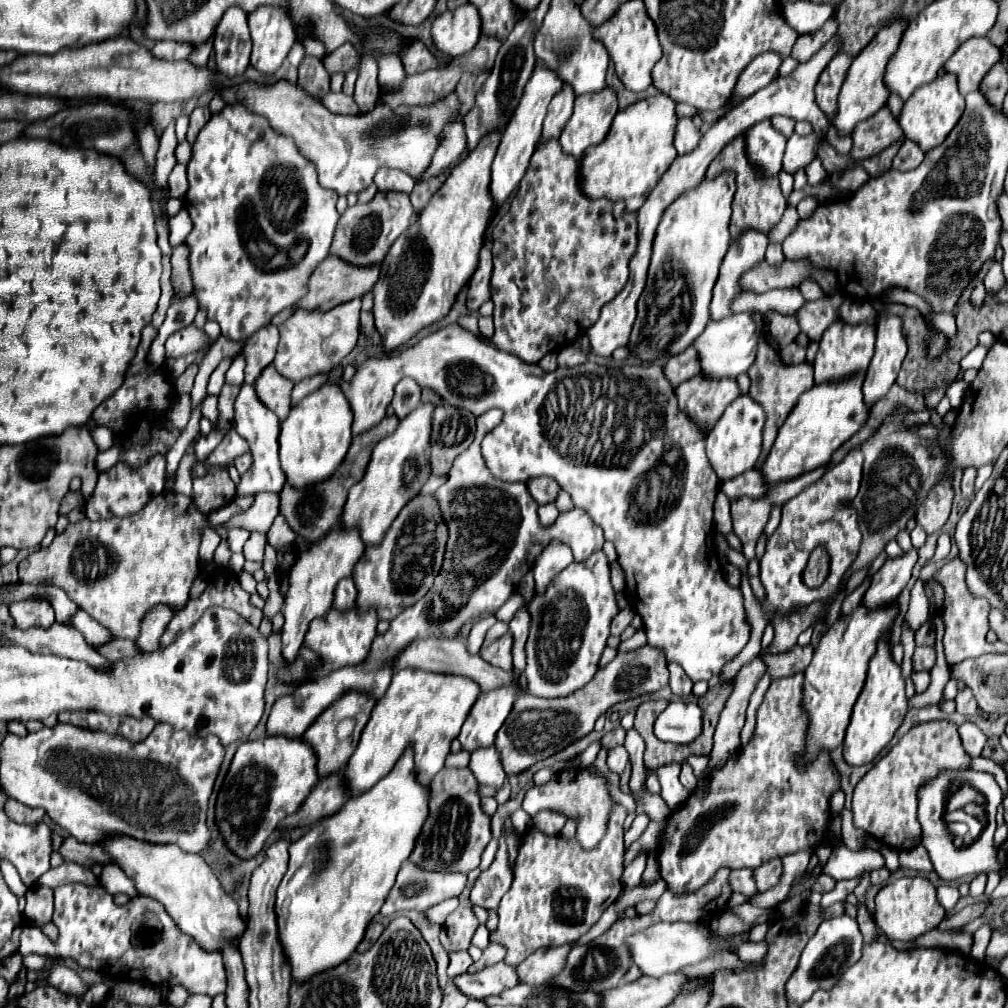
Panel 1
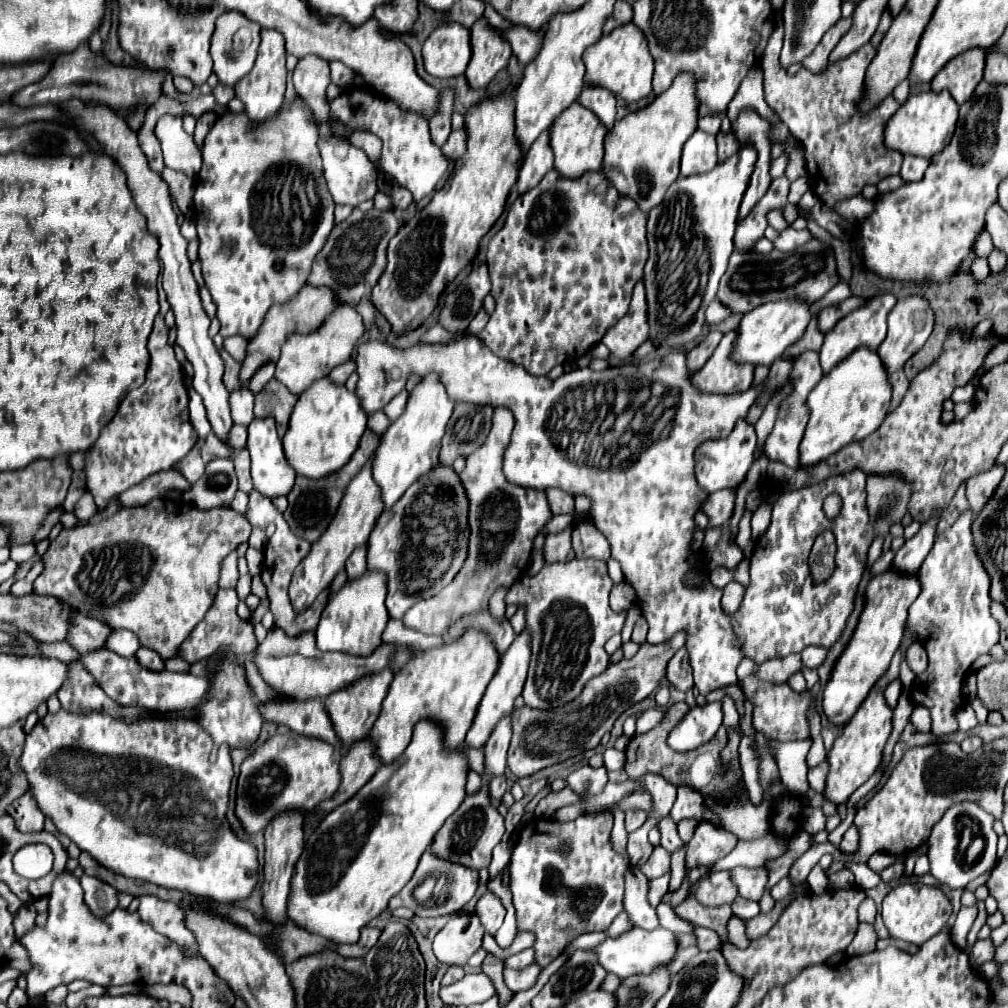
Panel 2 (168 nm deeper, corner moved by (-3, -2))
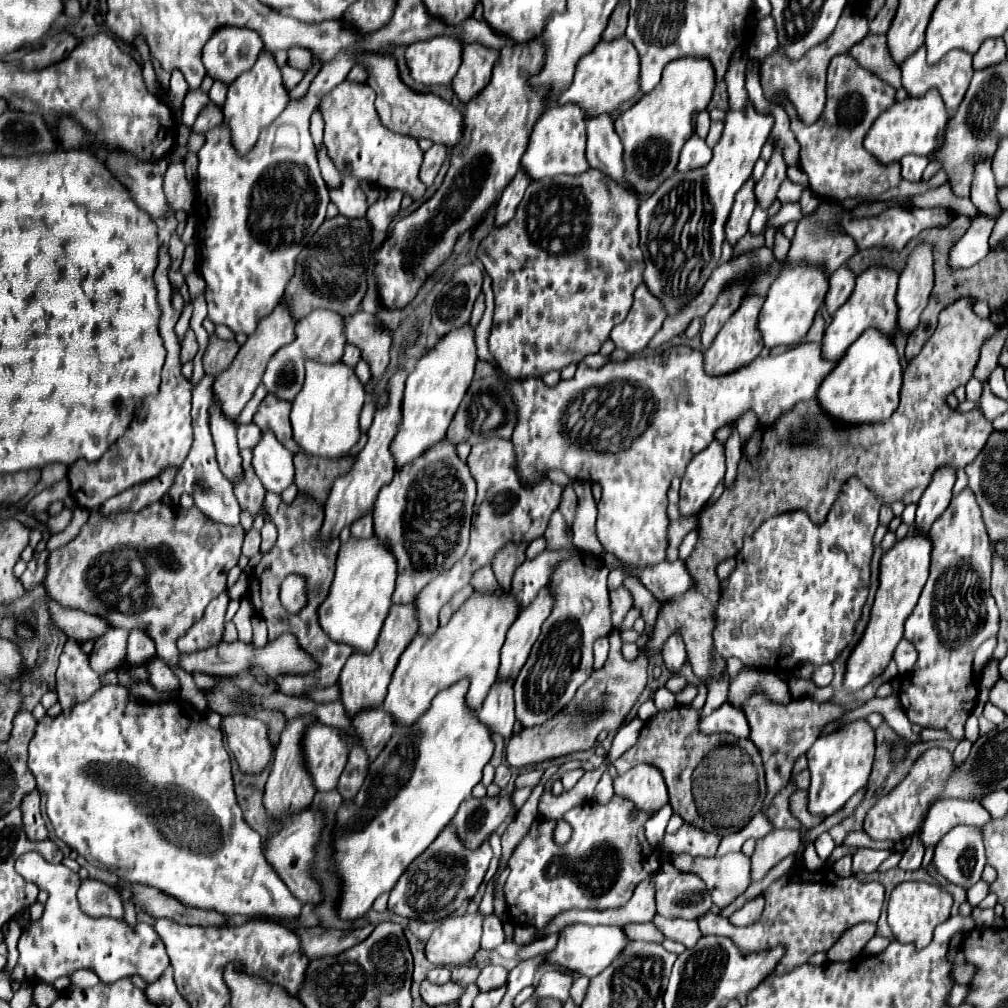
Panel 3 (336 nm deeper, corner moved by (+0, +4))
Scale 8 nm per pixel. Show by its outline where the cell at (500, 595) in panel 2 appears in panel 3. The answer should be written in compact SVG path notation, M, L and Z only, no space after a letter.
M507 545L496 553L492 561L492 569L498 582L506 589L511 586L515 570L525 561L525 547L523 545Z

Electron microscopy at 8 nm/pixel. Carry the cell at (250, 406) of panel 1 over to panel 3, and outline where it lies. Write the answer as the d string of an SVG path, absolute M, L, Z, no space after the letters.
M261 431L251 463L267 491L281 493L293 483L293 453L275 439L273 431Z

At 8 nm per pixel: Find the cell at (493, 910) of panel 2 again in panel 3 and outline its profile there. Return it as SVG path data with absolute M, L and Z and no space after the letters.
M495 913L491 915L485 915L483 917L483 937L481 937L481 947L483 949L495 949L497 945L503 943L503 927L501 927L501 921Z

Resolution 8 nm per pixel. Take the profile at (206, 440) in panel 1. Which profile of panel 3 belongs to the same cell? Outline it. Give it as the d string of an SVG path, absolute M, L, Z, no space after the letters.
M247 423L247 425L237 425L237 441L239 441L239 449L251 449L255 447L255 443L259 441L259 427L255 427L255 423Z

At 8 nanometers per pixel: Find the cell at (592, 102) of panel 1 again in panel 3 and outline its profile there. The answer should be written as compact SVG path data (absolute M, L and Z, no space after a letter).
M559 103L551 105L537 125L533 127L529 147L523 155L521 167L533 177L533 179L543 179L543 177L555 177L561 173L567 175L579 175L589 169L587 165L587 155L585 155L585 113L579 109L577 103L567 103L567 107L559 107Z

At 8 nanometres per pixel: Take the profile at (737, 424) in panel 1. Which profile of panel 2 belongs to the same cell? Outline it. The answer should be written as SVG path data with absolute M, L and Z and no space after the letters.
M744 419L738 421L738 425L732 429L732 433L726 439L714 439L714 441L702 443L702 447L698 447L694 455L694 461L696 461L694 475L696 475L698 487L706 493L736 487L746 477L754 461L754 449L756 449L756 433L754 433L754 427L748 425Z

